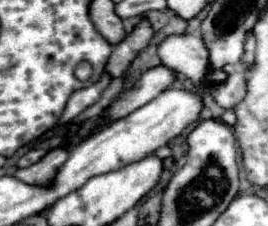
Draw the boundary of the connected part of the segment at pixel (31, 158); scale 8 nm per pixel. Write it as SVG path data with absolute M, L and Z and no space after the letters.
M34 148L34 150L30 150L28 154L24 154L24 156L20 158L18 168L26 168L26 166L30 166L30 164L36 164L38 160L42 160L42 156L46 156L46 152L48 152L48 150L44 150L44 148Z

